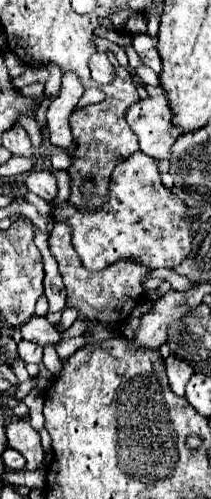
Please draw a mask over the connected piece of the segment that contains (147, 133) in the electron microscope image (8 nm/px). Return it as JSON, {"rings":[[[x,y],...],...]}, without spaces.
{"rings":[[[166,95],[140,99],[128,109],[126,121],[138,135],[140,151],[156,159],[172,157],[170,149],[180,137],[180,129],[172,123],[172,111]]]}

